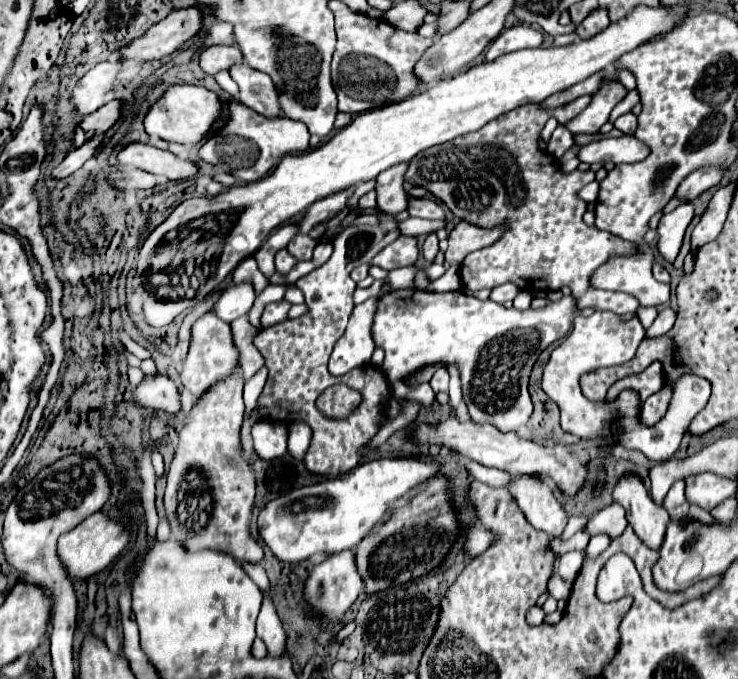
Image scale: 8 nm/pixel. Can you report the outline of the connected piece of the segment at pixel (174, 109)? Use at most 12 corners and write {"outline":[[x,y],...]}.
{"outline":[[171,86],[145,130],[193,146],[211,134],[223,104],[201,86]]}

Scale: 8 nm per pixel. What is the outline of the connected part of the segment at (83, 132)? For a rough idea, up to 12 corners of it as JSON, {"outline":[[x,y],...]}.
{"outline":[[115,98],[87,114],[75,130],[75,146],[105,134],[121,116]]}

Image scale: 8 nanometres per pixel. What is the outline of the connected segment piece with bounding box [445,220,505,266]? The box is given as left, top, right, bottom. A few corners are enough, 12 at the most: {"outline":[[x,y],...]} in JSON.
{"outline":[[461,220],[449,234],[445,262],[491,246],[505,226],[479,228]]}

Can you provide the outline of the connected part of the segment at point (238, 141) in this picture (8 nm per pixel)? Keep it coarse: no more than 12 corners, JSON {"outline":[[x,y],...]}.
{"outline":[[229,102],[231,120],[199,148],[241,184],[309,150],[309,130]]}

